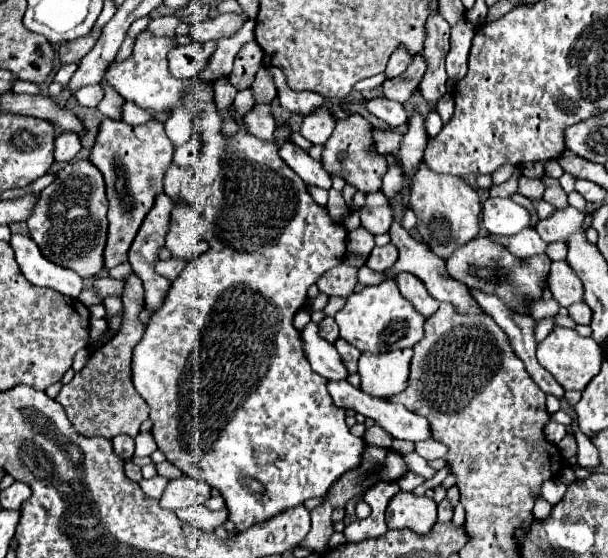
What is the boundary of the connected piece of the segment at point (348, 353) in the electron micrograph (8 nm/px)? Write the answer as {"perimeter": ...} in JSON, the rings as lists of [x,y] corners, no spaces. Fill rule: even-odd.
{"perimeter":[[[341,337],[335,341],[335,347],[337,347],[337,351],[339,351],[341,359],[343,359],[343,365],[345,365],[347,371],[349,371],[349,375],[357,373],[357,361],[359,361],[361,351],[357,351],[357,347],[351,347],[351,345],[349,345],[345,339],[341,339]]]}

